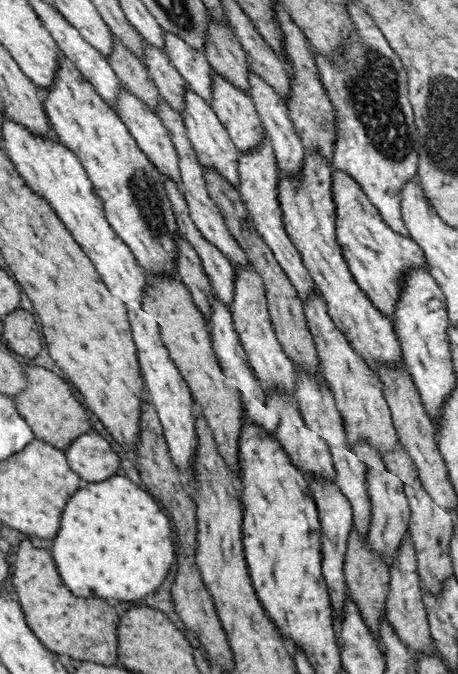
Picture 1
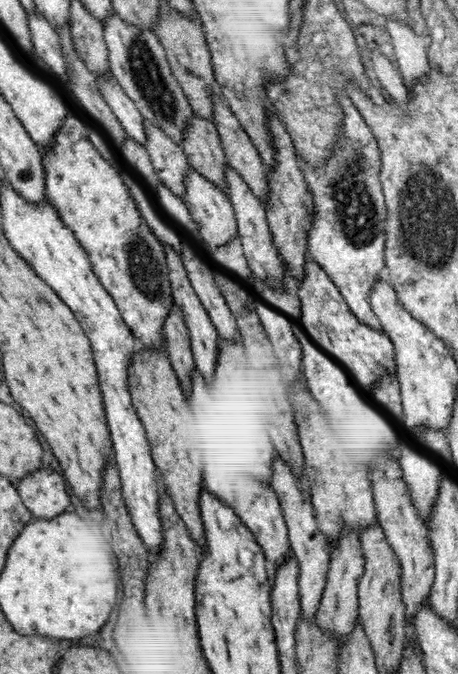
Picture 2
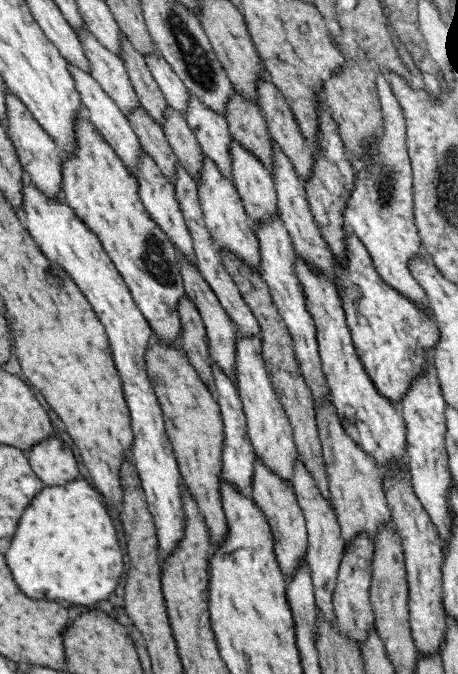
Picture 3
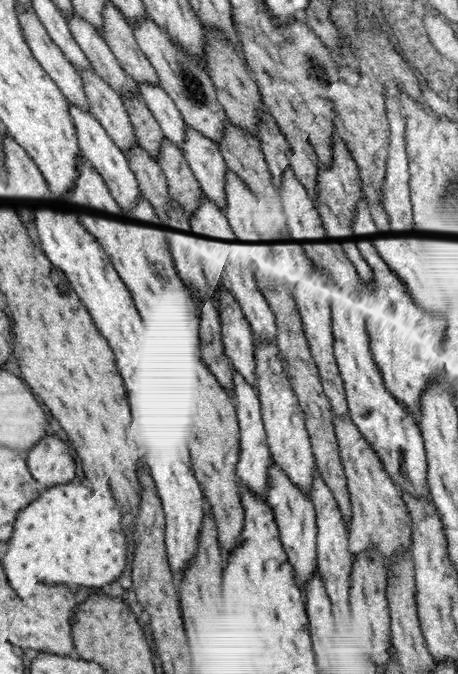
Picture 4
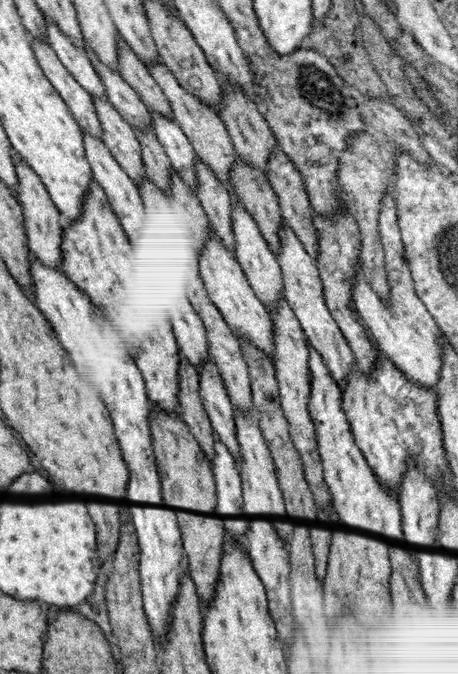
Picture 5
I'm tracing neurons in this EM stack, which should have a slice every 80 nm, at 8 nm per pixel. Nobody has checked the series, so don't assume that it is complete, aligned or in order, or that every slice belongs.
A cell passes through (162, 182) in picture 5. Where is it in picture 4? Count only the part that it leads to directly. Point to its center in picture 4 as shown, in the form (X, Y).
(146, 130)

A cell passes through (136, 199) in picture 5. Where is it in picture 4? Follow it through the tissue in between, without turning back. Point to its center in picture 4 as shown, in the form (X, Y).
(94, 144)

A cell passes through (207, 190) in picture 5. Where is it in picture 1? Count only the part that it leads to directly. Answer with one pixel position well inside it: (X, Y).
(193, 67)

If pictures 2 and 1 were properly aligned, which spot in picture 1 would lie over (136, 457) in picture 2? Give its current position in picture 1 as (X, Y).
(180, 412)

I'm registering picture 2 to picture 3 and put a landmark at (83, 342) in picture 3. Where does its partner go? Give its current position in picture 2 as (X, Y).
(72, 366)

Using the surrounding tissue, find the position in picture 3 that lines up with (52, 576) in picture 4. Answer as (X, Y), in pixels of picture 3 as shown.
(40, 586)

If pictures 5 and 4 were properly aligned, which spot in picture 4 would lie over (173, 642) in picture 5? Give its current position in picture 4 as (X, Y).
(198, 611)

